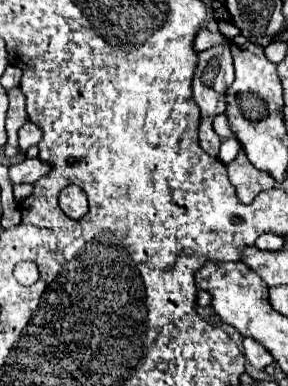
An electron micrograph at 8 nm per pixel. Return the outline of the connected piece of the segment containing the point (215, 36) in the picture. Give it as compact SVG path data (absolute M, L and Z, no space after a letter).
M204 27L204 31L196 33L196 43L194 43L194 47L196 47L196 51L204 51L204 49L214 47L214 45L220 45L220 43L224 43L224 41L226 41L226 39L224 39L224 35L222 35L220 31L208 31L208 29Z

